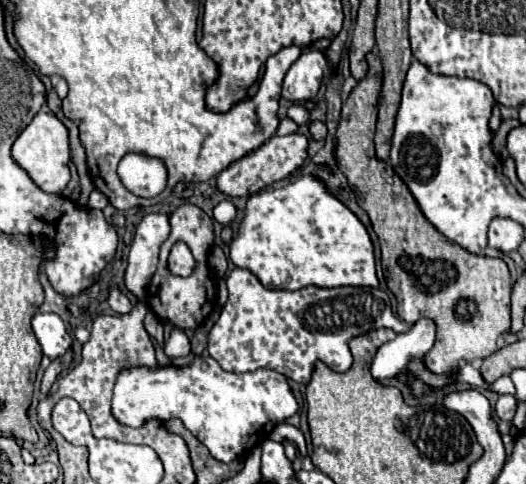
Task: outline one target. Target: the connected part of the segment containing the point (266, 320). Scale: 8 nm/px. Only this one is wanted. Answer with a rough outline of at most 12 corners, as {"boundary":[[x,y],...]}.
{"boundary":[[247,269],[209,333],[231,373],[309,383],[343,373],[349,341],[395,333],[373,287],[265,289]]}

